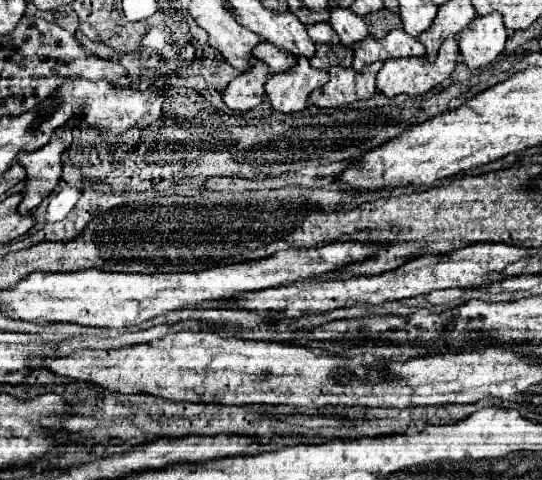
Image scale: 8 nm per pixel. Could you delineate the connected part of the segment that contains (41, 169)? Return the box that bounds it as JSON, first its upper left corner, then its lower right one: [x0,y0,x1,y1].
[21,140,69,210]

